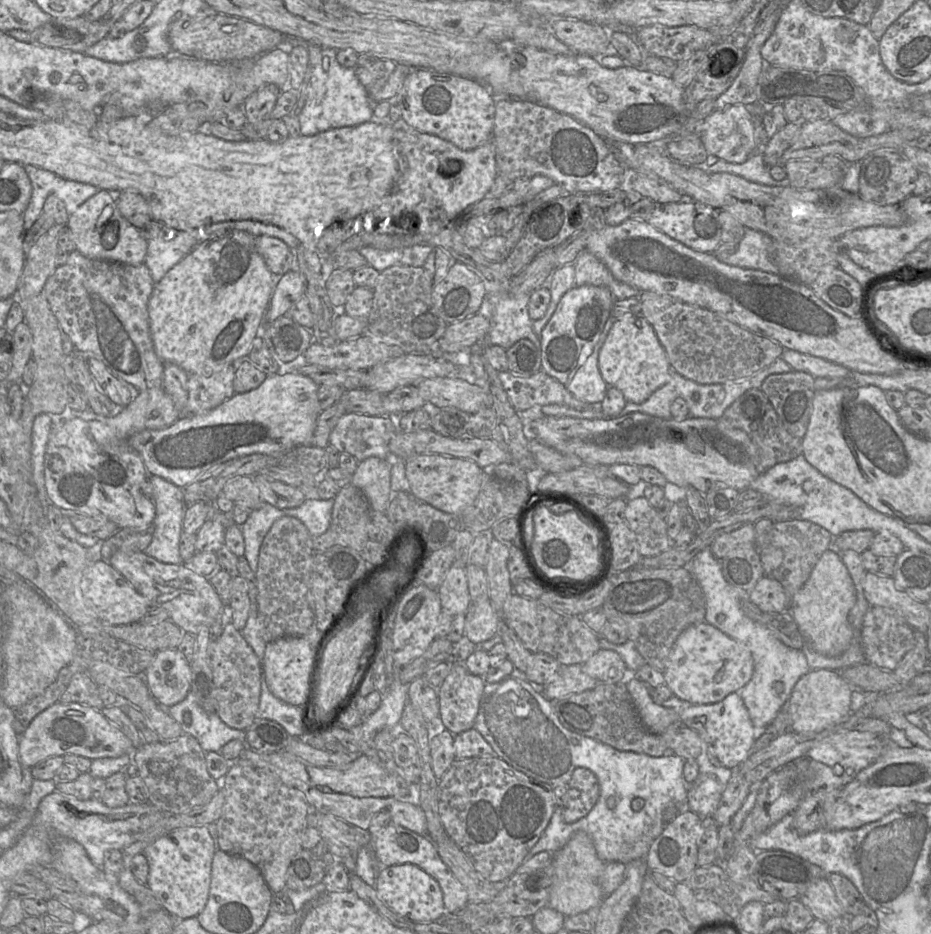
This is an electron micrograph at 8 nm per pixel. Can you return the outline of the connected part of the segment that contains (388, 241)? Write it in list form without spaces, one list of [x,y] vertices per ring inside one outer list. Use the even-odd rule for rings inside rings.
[[[403,119],[395,121],[393,128],[394,156],[398,161],[399,176],[391,192],[375,209],[363,213],[353,219],[332,225],[318,242],[318,250],[331,252],[353,235],[361,235],[364,247],[376,249],[406,248],[414,245],[428,245],[426,242],[441,230],[456,222],[458,217],[471,205],[481,201],[490,191],[498,175],[494,143],[492,140],[473,150],[462,150],[450,141],[436,135],[421,132]]]

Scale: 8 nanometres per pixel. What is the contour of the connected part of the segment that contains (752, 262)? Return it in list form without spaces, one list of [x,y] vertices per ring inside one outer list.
[[[745,228],[735,252],[730,255],[721,254],[716,258],[727,265],[779,274],[778,267],[769,257],[772,241],[770,237],[757,230]]]

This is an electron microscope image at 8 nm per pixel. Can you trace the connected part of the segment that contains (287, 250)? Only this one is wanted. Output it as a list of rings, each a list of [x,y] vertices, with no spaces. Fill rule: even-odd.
[[[257,236],[254,240],[257,252],[274,275],[299,271],[292,248],[276,237]]]

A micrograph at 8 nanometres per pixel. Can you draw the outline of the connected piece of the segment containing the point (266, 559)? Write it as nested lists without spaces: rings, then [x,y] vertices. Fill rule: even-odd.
[[[295,517],[277,519],[266,534],[260,547],[255,577],[258,621],[267,643],[280,638],[302,637],[310,631],[315,615],[308,605],[307,592],[315,554],[311,535]]]

